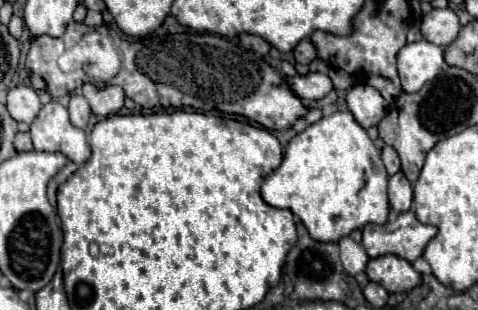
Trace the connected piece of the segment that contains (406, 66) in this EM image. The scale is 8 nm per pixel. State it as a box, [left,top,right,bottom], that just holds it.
[397,41,448,93]

